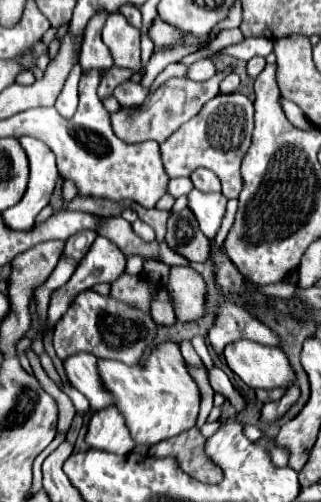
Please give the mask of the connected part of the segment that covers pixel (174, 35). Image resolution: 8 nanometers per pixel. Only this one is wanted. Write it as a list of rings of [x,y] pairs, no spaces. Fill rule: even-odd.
[[[160,17],[154,19],[154,23],[150,25],[148,37],[152,39],[154,47],[170,47],[170,45],[186,41],[186,33],[182,33],[180,29],[172,27],[172,25],[164,23],[164,21],[160,21]]]

